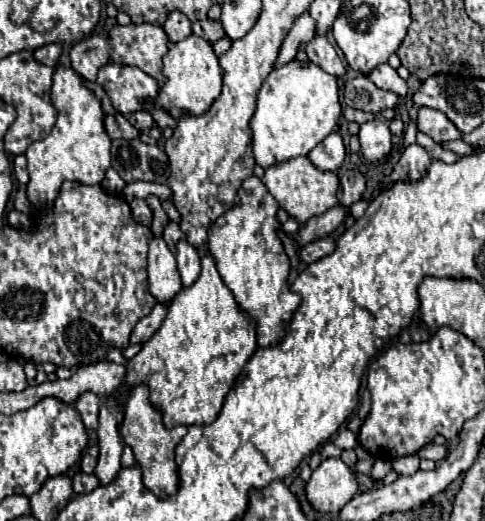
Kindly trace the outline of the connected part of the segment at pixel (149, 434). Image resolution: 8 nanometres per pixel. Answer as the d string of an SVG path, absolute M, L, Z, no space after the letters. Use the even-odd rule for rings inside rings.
M146 382L138 384L130 398L126 400L124 410L124 424L122 424L122 436L124 442L134 450L136 462L142 466L144 472L144 486L152 490L158 498L168 498L176 494L178 490L178 474L176 474L176 462L174 462L174 448L188 432L186 426L174 426L166 428L162 420L162 412L150 402L150 390Z

